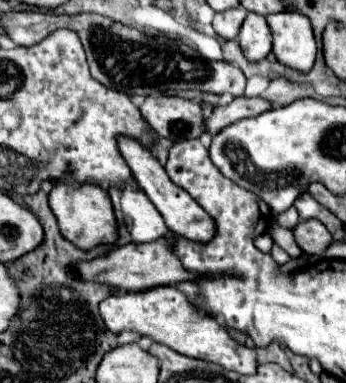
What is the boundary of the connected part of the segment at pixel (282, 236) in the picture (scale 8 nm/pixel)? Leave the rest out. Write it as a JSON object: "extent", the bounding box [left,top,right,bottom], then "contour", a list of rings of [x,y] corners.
{"extent":[268,224,302,258],"contour":[[[272,224],[272,228],[270,228],[268,232],[270,232],[270,236],[274,238],[274,242],[276,242],[282,250],[286,250],[292,258],[298,258],[298,256],[302,254],[302,250],[294,244],[294,236],[292,236],[292,232],[290,232],[290,230],[280,228],[280,226]]]}

